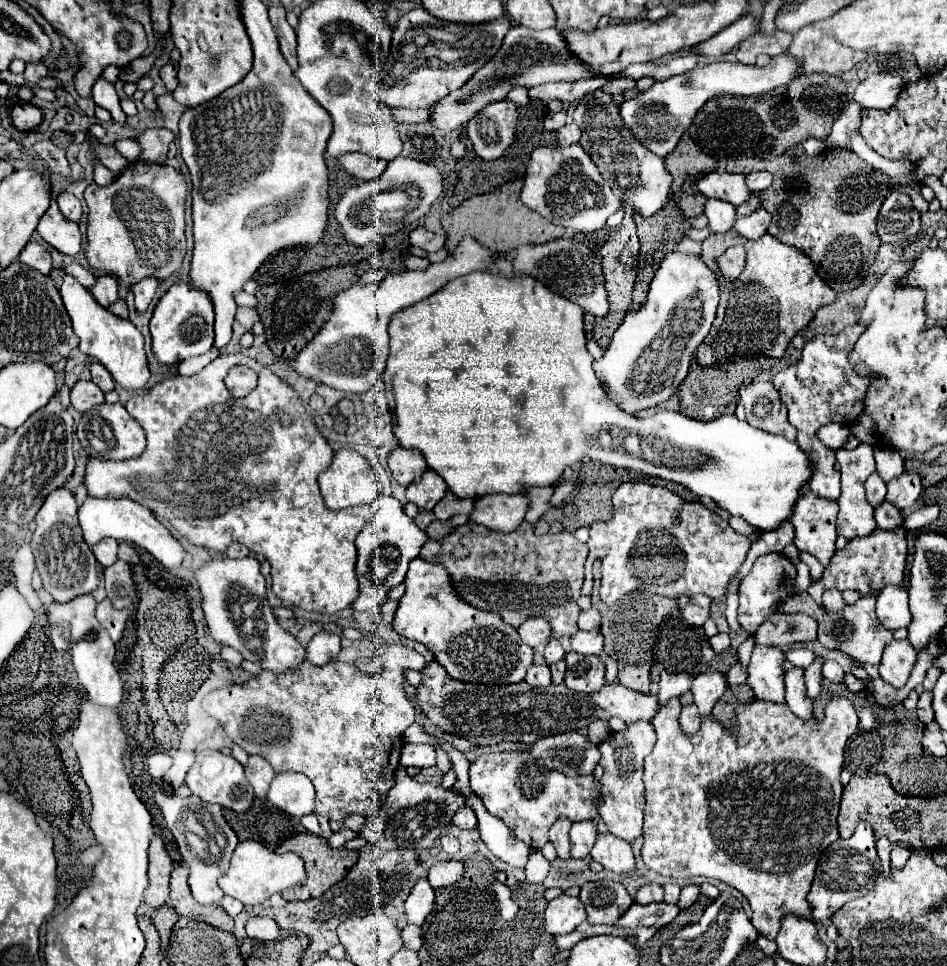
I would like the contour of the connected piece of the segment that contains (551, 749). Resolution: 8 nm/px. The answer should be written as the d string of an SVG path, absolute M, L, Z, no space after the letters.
M564 732L542 738L522 752L528 752L532 758L542 760L546 768L558 770L566 776L590 774L600 760L598 746L578 732Z

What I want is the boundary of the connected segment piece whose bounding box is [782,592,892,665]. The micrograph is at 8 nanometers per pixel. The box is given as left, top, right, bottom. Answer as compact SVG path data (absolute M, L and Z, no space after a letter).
M794 594L782 608L790 608L790 612L804 612L818 620L818 640L826 644L828 648L842 650L844 654L852 656L860 664L878 665L882 658L882 652L888 642L892 642L892 632L882 628L876 618L876 596L862 596L856 604L846 606L842 612L824 612L818 608L818 604L806 594Z

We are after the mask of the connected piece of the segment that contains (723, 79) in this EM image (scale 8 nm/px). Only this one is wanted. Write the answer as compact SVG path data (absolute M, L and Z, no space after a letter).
M788 54L774 56L770 60L770 64L764 68L758 68L756 64L748 66L748 64L740 64L740 62L712 62L706 66L696 66L696 68L688 70L686 74L672 76L664 82L656 82L652 88L648 88L646 92L640 92L636 98L622 102L620 116L626 124L626 128L630 128L630 132L634 132L634 136L638 138L638 142L642 146L654 150L656 156L664 158L676 148L680 136L690 128L696 112L710 98L720 96L720 94L760 96L764 92L770 92L772 88L790 84L796 70L798 70L798 64Z

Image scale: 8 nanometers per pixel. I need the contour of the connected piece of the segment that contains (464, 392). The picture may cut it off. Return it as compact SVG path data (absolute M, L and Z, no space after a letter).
M470 272L466 276L454 278L454 282L448 282L442 290L432 294L428 300L422 300L420 304L414 304L394 314L390 322L390 356L382 380L386 386L386 398L390 398L390 408L394 414L394 436L398 438L400 446L418 448L422 456L426 456L426 464L444 478L450 492L454 492L454 496L458 496L460 500L464 498L476 500L480 496L494 494L494 492L520 494L532 486L550 486L560 480L566 466L576 466L582 458L592 458L594 462L600 464L620 466L644 476L658 476L662 480L678 482L690 488L690 492L694 492L696 496L710 496L720 508L728 510L732 516L742 516L748 524L764 532L764 530L778 528L778 524L790 516L790 510L798 498L798 490L810 478L810 462L796 442L758 430L748 422L740 422L736 416L720 416L718 420L702 422L702 420L690 420L688 416L682 416L680 412L672 412L672 410L660 410L648 418L638 418L634 414L622 412L618 404L610 400L602 380L596 376L592 368L592 356L586 352L582 308L550 292L542 282L530 276L522 276L522 278L514 276L514 280L508 280L492 272Z

